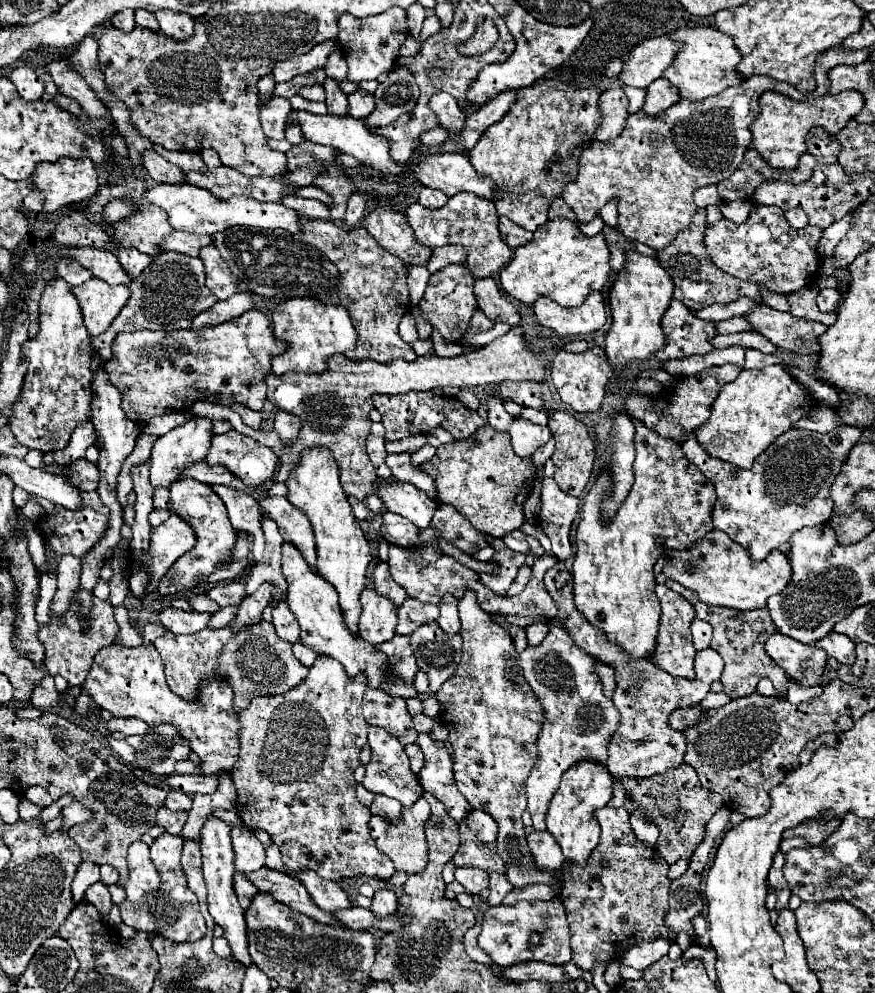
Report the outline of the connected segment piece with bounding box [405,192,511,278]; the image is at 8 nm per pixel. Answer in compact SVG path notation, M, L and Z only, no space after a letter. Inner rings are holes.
M461 192L457 196L449 198L449 204L445 204L439 210L429 210L421 204L411 204L405 212L409 226L415 232L415 238L419 244L435 248L435 246L463 246L467 250L467 268L473 278L477 276L495 276L505 264L511 260L509 246L501 240L497 232L497 212L495 204L489 204L489 200L477 200L477 196L469 196L469 192ZM453 198L461 198L459 204L453 202Z

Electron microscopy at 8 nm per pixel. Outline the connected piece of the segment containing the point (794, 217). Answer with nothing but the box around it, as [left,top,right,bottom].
[785,208,807,230]

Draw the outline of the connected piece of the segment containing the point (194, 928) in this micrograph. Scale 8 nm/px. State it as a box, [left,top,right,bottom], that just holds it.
[117,832,207,942]

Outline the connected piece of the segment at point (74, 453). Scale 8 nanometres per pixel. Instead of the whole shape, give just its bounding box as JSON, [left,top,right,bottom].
[42,420,93,466]

